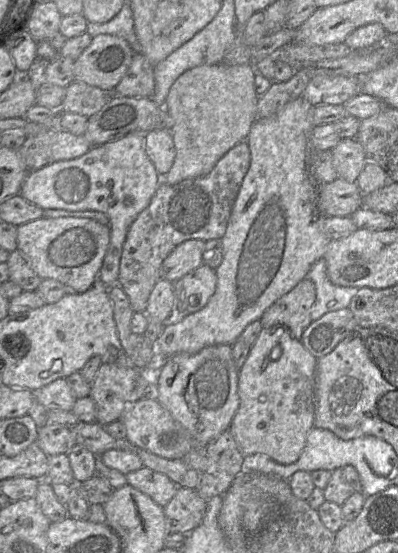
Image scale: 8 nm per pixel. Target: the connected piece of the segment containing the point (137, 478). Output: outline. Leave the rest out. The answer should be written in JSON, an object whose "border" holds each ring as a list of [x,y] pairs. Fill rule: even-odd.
{"border":[[[143,466],[126,474],[127,484],[148,495],[159,506],[166,506],[178,490],[167,475]]]}

